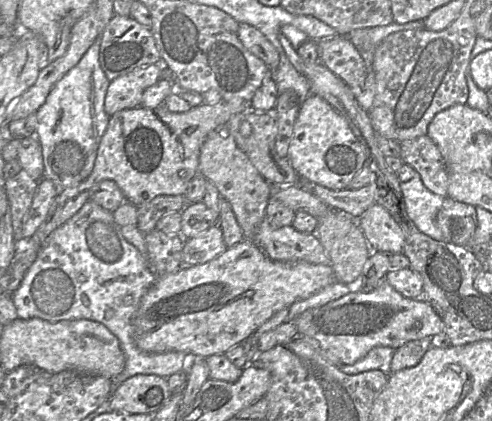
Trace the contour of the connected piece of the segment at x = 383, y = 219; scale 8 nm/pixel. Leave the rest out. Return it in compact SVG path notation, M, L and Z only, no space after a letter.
M377 203L371 205L357 218L368 245L373 251L402 254L404 235L389 212Z

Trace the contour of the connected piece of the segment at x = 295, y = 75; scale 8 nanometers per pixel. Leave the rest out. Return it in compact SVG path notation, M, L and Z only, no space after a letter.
M275 45L274 47L277 49L280 58L278 66L273 70L277 92L279 94L293 90L302 103L311 94L309 82L304 75L293 67L283 49L278 49Z

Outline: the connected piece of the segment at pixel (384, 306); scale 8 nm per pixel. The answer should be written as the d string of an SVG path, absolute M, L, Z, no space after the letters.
M386 279L371 292L350 291L326 305L306 310L295 320L298 331L305 340L330 363L352 365L365 357L371 349L386 346L397 349L409 341L430 339L443 332L443 321L435 309L423 298L411 299L398 293Z

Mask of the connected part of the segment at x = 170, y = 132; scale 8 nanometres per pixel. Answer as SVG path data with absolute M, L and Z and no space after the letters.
M223 101L209 105L202 103L183 113L163 108L136 107L116 112L101 139L94 168L86 180L58 194L46 220L29 241L44 245L48 236L71 219L91 198L94 188L103 180L113 180L126 201L141 206L159 195L185 195L191 179L199 173L199 155L202 144L213 130L225 126L234 114L250 109L249 102Z

